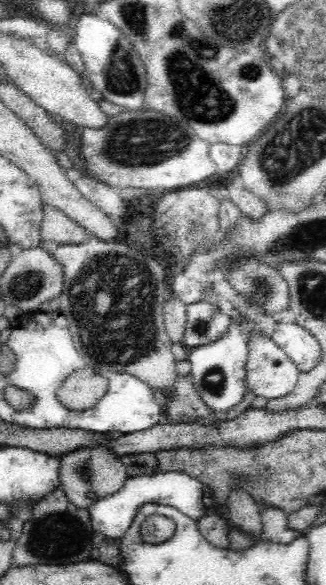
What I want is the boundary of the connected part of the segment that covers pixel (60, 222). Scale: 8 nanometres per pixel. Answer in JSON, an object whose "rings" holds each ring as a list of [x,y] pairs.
{"rings":[[[43,203],[44,219],[41,222],[41,241],[55,241],[58,245],[80,244],[89,234],[78,224],[67,218],[63,212]]]}

